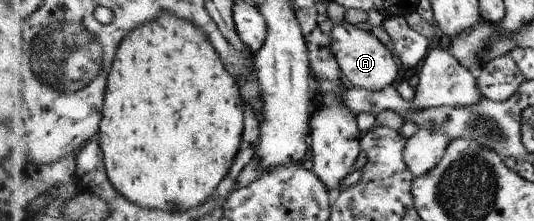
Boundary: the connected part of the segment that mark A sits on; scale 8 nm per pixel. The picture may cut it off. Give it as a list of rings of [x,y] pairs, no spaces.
[[[344,21],[336,26],[330,32],[330,49],[339,62],[339,67],[343,73],[343,78],[349,87],[362,88],[370,91],[380,91],[384,87],[394,84],[398,81],[398,67],[390,55],[390,51],[378,41],[377,37],[371,33],[359,29],[354,24]]]

